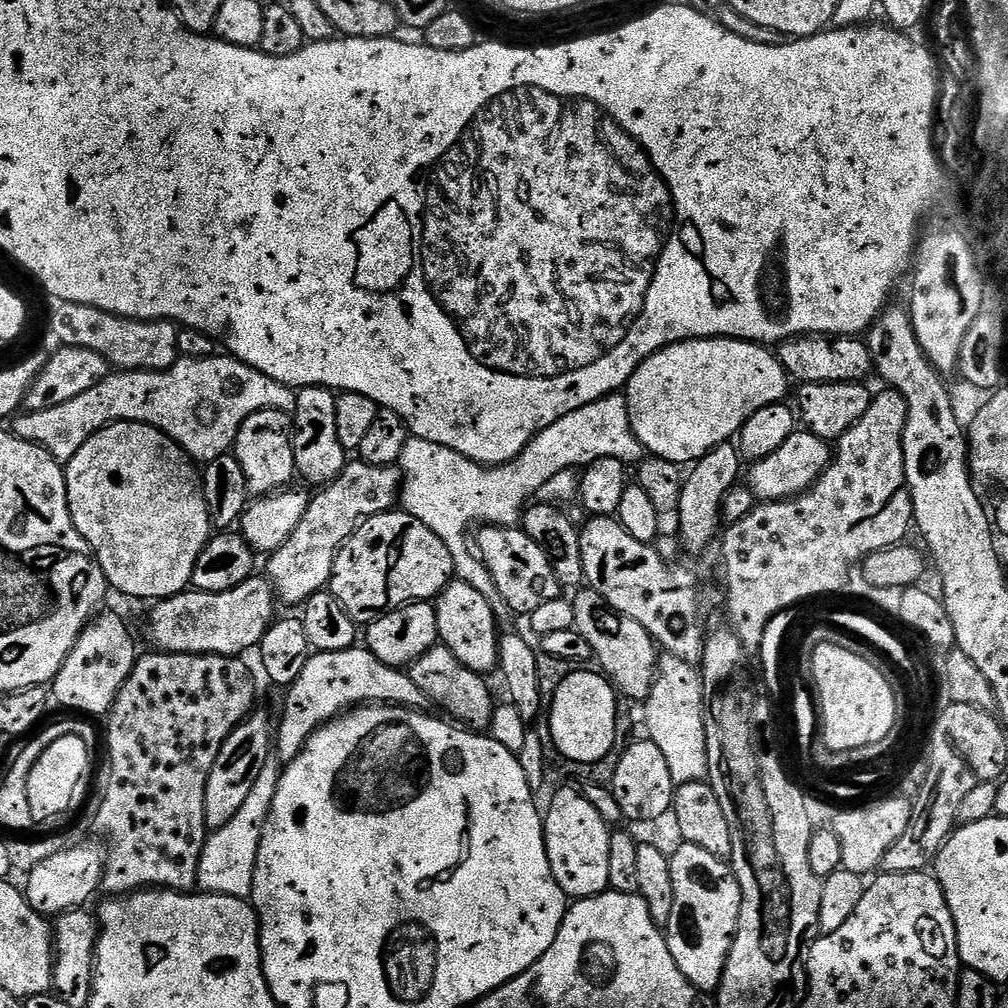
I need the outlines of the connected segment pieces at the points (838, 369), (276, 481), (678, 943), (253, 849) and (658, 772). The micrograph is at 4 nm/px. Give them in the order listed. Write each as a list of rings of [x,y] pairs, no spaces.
[[[797,336],[783,341],[784,345],[780,349],[775,349],[774,355],[779,360],[785,372],[793,381],[800,384],[833,384],[834,382],[854,382],[859,384],[867,381],[874,372],[872,355],[868,349],[867,343],[863,339],[855,336]]]
[[[269,408],[250,414],[236,435],[234,455],[242,466],[242,474],[246,474],[246,486],[253,497],[270,496],[287,489],[296,476],[291,415]]]
[[[683,842],[677,845],[676,853],[673,851],[668,861],[670,878],[674,882],[674,911],[670,913],[670,922],[666,925],[670,954],[674,954],[674,962],[678,962],[678,970],[686,974],[686,978],[699,992],[712,994],[720,987],[724,967],[736,937],[742,894],[729,861],[714,858],[714,854],[702,850],[702,846]]]
[[[268,759],[266,766],[262,766],[262,774],[258,774],[257,780],[254,781],[246,802],[242,802],[242,810],[238,810],[238,814],[234,814],[234,818],[230,818],[226,826],[215,829],[204,841],[202,858],[198,862],[196,875],[196,882],[201,893],[251,897],[258,846],[262,842],[262,830],[266,826],[266,818],[270,814],[274,794],[278,790],[281,771],[281,765],[275,759]]]
[[[647,738],[633,739],[622,754],[618,770],[610,783],[610,789],[621,808],[625,821],[629,820],[660,820],[672,811],[672,800],[676,796],[676,783],[670,774],[670,765],[666,762],[662,750],[653,740]]]

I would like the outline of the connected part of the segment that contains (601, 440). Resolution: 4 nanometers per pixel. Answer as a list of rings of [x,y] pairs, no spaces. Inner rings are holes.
[[[613,394],[604,396],[592,404],[582,406],[578,410],[558,418],[558,422],[546,426],[546,430],[533,436],[532,441],[508,464],[491,466],[479,464],[466,459],[462,454],[458,454],[458,450],[450,450],[438,442],[426,442],[425,440],[410,438],[402,450],[398,465],[400,469],[400,499],[398,504],[403,511],[409,512],[414,518],[418,518],[418,522],[422,522],[422,526],[426,526],[426,530],[434,530],[434,534],[438,534],[438,538],[442,538],[446,550],[455,554],[455,575],[462,582],[474,586],[474,590],[478,590],[478,594],[482,594],[482,598],[486,598],[490,602],[492,613],[496,615],[497,621],[504,622],[504,620],[513,619],[514,614],[510,610],[510,606],[506,606],[502,594],[498,594],[498,586],[494,586],[494,578],[490,578],[490,570],[485,566],[484,561],[475,551],[468,552],[468,544],[470,548],[468,527],[471,524],[502,528],[519,525],[522,520],[522,513],[528,508],[530,501],[554,474],[574,470],[574,468],[583,469],[598,458],[618,458],[626,466],[635,466],[644,459],[645,455],[646,449],[632,429],[627,399],[623,395]]]

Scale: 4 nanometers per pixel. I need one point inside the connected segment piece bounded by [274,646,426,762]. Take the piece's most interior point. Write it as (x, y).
(334, 682)

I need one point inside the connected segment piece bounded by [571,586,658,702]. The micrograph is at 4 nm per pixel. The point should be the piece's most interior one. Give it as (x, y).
(629, 655)

